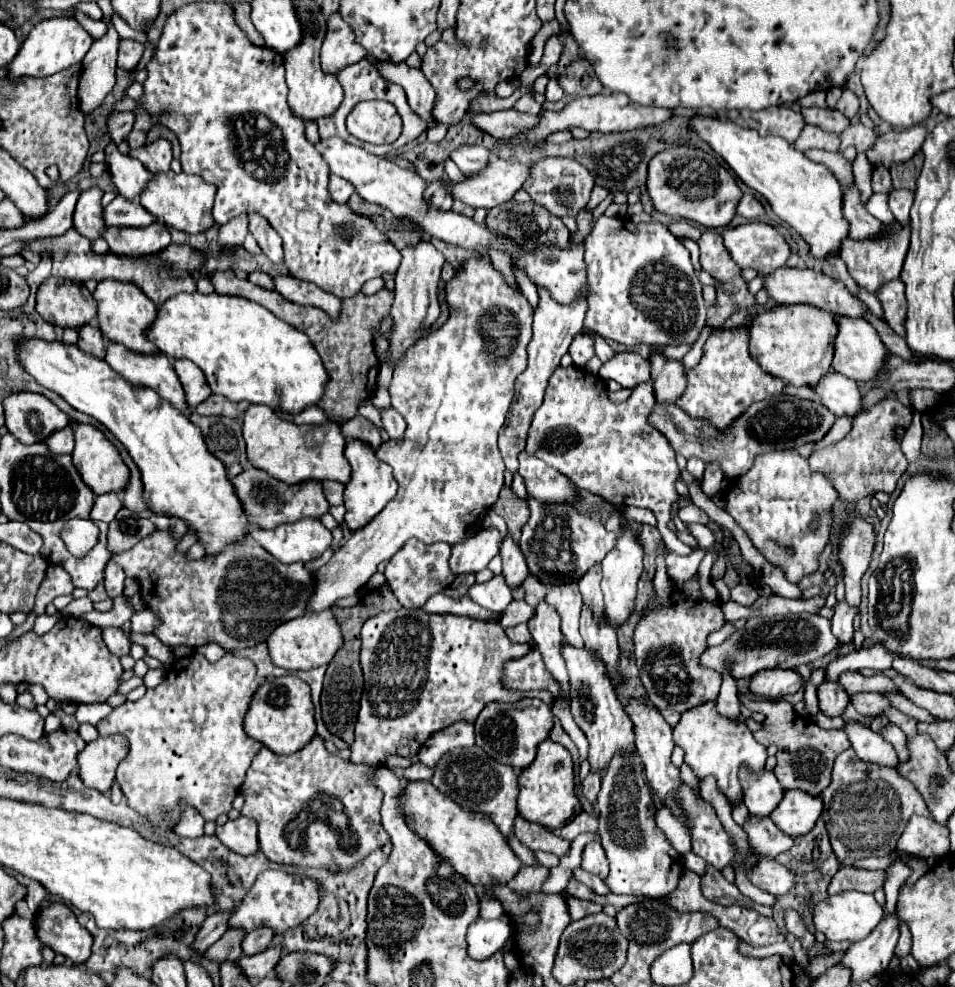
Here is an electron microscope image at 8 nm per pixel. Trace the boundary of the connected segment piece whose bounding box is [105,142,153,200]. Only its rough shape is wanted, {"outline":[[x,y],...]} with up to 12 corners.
{"outline":[[105,148],[105,164],[119,194],[137,200],[153,176],[139,160]]}

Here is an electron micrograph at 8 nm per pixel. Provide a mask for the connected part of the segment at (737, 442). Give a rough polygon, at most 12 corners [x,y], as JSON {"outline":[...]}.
{"outline":[[787,394],[751,404],[723,430],[673,404],[651,424],[677,456],[729,480],[761,446],[821,440],[835,414]]}

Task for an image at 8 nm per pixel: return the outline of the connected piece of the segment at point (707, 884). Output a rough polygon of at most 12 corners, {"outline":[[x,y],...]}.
{"outline":[[707,864],[701,892],[707,900],[743,908],[767,916],[771,906],[753,902],[727,882],[717,868]]}

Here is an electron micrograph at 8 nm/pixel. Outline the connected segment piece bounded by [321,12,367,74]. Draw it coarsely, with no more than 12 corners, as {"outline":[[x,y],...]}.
{"outline":[[339,16],[327,20],[321,48],[325,74],[339,74],[367,52]]}

